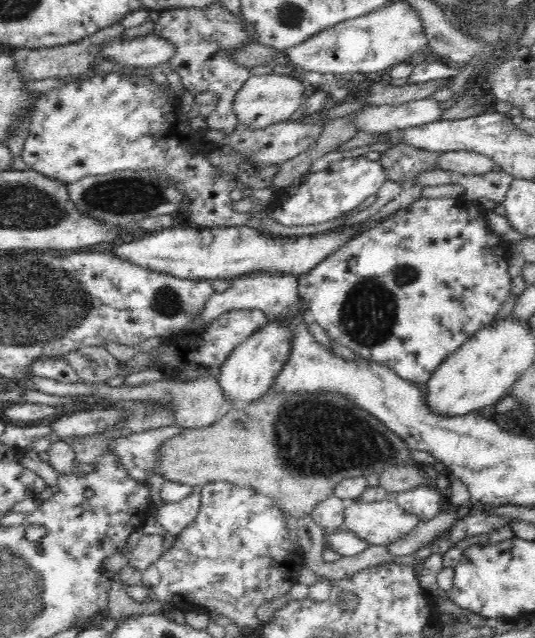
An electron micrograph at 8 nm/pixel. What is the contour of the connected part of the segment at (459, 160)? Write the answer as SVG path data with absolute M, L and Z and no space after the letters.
M470 151L441 152L437 157L441 170L463 173L464 175L484 175L492 171L495 162L484 155Z

